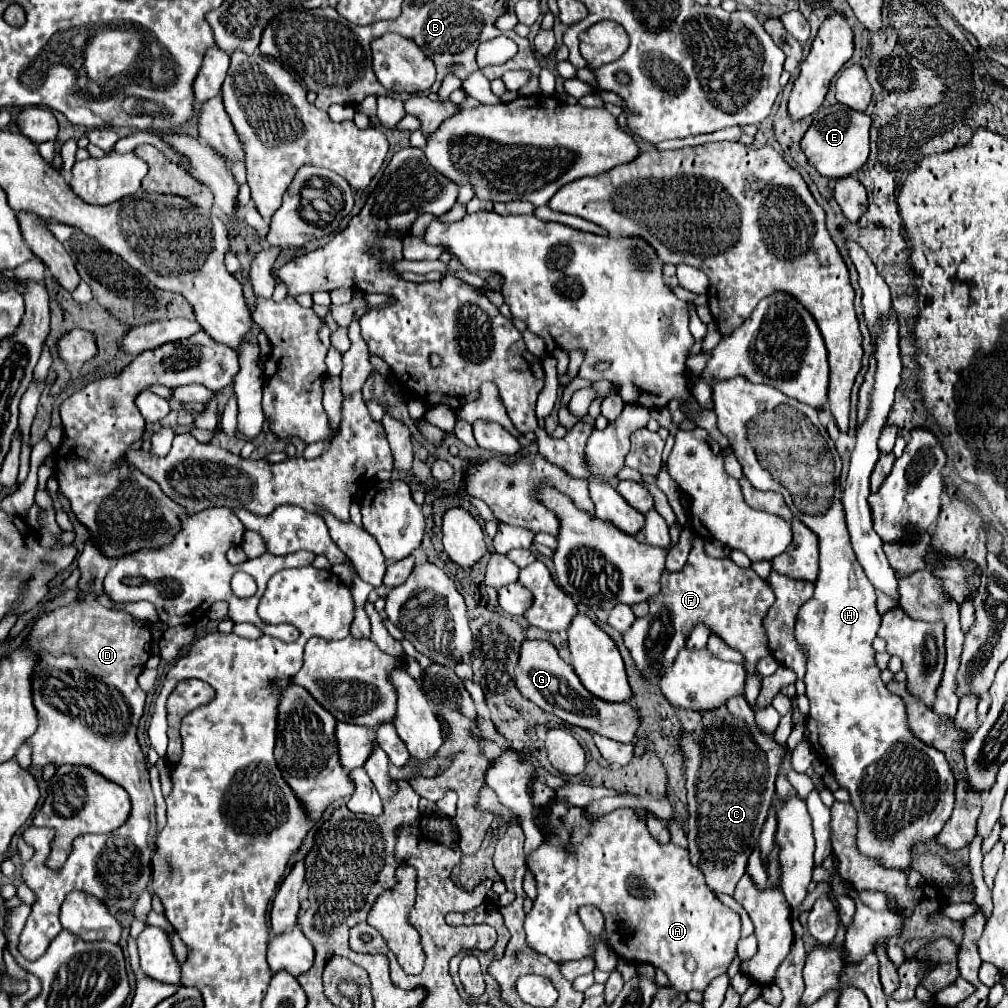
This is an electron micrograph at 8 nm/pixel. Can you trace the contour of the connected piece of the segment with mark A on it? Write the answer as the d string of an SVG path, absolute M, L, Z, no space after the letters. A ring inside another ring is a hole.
M549 800L545 806L543 806L543 812L541 812L541 822L543 822L543 832L545 832L545 840L541 842L541 846L529 856L527 860L527 868L531 870L535 882L537 882L537 900L531 908L531 912L525 916L525 922L523 922L523 930L525 930L525 942L527 946L537 952L537 954L545 954L547 958L551 958L553 962L557 964L563 964L567 960L579 960L579 958L593 958L595 956L595 946L597 942L603 942L607 944L619 958L627 960L627 962L645 962L645 964L651 964L659 970L663 970L667 976L669 976L669 982L671 982L671 988L675 988L677 992L691 992L691 990L705 990L709 986L709 982L719 976L719 974L725 974L733 956L735 956L735 946L737 946L737 940L741 938L739 936L739 930L741 930L741 920L739 920L739 914L735 910L731 910L729 906L721 904L715 894L709 890L709 886L705 884L705 876L703 872L691 864L689 860L689 852L675 846L675 844L659 844L647 830L645 822L637 816L635 810L631 808L619 808L619 810L613 810L609 814L603 814L603 816L595 816L593 820L587 818L587 810L585 808L579 808L579 806L573 806L569 802L563 802L563 800ZM585 904L591 904L595 908L601 910L603 918L605 918L605 930L599 934L599 936L591 936L579 916L577 916L577 908L579 906L585 906Z

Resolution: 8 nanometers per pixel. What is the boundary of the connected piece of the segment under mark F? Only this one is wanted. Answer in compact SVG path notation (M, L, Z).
M697 536L693 540L692 549L683 570L681 572L667 572L667 570L663 572L661 592L655 596L649 596L649 600L647 600L649 602L649 616L637 618L631 624L631 628L623 634L625 646L629 648L631 656L635 658L635 664L643 672L643 676L647 680L657 680L661 670L671 666L671 662L675 660L681 646L685 646L685 640L689 638L691 630L699 622L705 622L711 632L719 634L729 646L733 646L735 650L739 650L745 656L745 670L749 674L757 674L757 670L755 670L757 660L763 656L769 656L767 636L763 630L763 618L765 618L765 612L769 610L769 606L773 604L773 600L775 600L775 596L773 596L771 588L767 586L767 582L761 580L751 568L739 568L729 558L707 556L703 547L703 539Z

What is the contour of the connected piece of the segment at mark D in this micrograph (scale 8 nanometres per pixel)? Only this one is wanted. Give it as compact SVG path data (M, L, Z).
M87 542L77 560L81 572L77 584L81 600L41 616L21 644L31 648L37 656L31 690L39 726L27 740L33 746L33 768L43 768L49 762L57 762L57 766L93 766L101 776L123 786L131 798L127 822L109 834L77 836L61 870L49 870L45 866L53 830L29 826L23 832L23 840L35 848L35 854L23 866L21 876L37 894L37 902L31 906L29 920L19 940L21 954L27 960L37 960L61 930L59 908L69 892L83 890L95 894L109 908L131 910L139 892L147 888L151 878L151 854L157 824L155 800L145 756L135 736L145 707L145 692L139 688L137 676L151 654L151 630L149 622L127 612L111 612L97 602L97 596L103 591L104 578L115 562L105 560L105 556Z

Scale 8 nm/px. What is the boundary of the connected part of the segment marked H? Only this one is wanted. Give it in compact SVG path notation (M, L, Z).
M737 376L729 382L713 384L713 404L719 430L729 438L729 444L743 468L743 476L757 490L781 492L791 512L819 538L821 558L815 596L809 600L809 604L803 604L795 624L795 636L799 644L807 648L809 656L807 674L803 680L811 704L807 716L807 726L811 732L809 742L835 772L839 786L847 788L851 794L851 804L857 808L859 816L859 850L867 856L881 858L885 866L907 870L913 846L925 838L937 836L949 820L955 804L955 776L943 752L913 736L907 724L905 702L887 690L885 682L881 680L881 670L877 668L873 650L881 616L875 608L875 588L867 580L849 544L845 512L841 512L841 486L835 472L835 464L841 464L841 458L837 456L835 444L829 438L825 426L819 422L817 410L777 392L775 388L765 384L749 384L745 378Z

